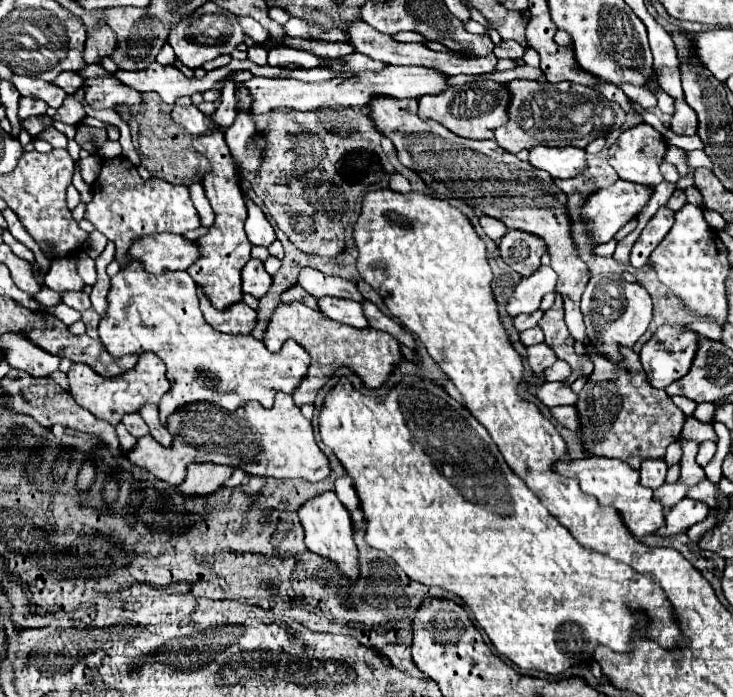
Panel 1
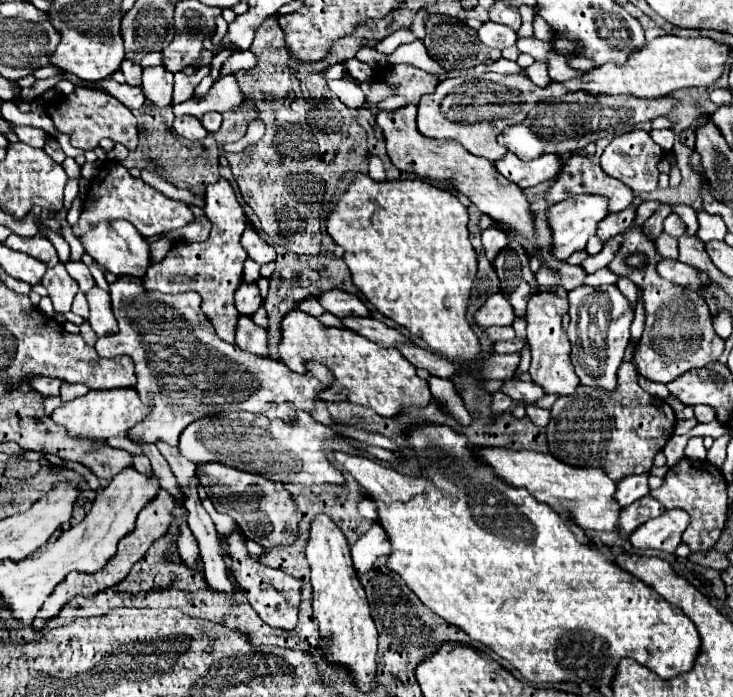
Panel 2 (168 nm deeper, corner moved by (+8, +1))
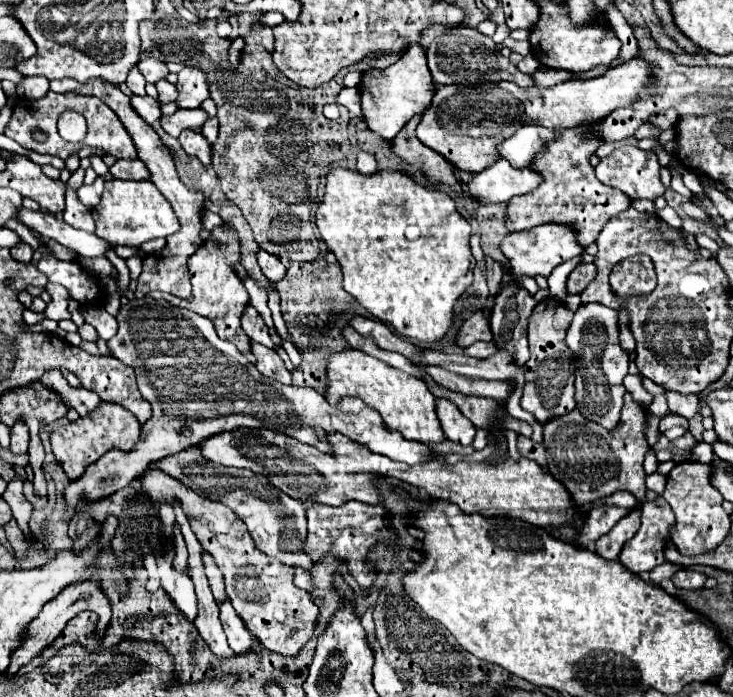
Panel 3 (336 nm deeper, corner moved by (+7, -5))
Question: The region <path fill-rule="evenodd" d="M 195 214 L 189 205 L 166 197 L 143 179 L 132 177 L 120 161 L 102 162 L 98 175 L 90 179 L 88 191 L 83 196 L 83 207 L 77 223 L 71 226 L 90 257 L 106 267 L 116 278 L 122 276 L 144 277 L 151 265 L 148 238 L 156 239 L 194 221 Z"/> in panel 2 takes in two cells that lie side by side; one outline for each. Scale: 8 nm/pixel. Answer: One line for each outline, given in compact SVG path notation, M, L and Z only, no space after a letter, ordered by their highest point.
M107 160L102 162L98 175L90 179L88 191L83 196L80 218L71 226L71 231L79 238L102 222L125 220L134 225L144 237L156 239L168 231L192 223L194 217L195 214L192 213L188 204L170 199L146 184L143 179L132 177L127 167L124 167L120 161Z
M125 220L102 222L89 233L79 237L82 246L90 257L93 257L102 267L106 267L116 278L122 276L144 277L148 266L151 265L150 244L147 237L138 232L134 225Z

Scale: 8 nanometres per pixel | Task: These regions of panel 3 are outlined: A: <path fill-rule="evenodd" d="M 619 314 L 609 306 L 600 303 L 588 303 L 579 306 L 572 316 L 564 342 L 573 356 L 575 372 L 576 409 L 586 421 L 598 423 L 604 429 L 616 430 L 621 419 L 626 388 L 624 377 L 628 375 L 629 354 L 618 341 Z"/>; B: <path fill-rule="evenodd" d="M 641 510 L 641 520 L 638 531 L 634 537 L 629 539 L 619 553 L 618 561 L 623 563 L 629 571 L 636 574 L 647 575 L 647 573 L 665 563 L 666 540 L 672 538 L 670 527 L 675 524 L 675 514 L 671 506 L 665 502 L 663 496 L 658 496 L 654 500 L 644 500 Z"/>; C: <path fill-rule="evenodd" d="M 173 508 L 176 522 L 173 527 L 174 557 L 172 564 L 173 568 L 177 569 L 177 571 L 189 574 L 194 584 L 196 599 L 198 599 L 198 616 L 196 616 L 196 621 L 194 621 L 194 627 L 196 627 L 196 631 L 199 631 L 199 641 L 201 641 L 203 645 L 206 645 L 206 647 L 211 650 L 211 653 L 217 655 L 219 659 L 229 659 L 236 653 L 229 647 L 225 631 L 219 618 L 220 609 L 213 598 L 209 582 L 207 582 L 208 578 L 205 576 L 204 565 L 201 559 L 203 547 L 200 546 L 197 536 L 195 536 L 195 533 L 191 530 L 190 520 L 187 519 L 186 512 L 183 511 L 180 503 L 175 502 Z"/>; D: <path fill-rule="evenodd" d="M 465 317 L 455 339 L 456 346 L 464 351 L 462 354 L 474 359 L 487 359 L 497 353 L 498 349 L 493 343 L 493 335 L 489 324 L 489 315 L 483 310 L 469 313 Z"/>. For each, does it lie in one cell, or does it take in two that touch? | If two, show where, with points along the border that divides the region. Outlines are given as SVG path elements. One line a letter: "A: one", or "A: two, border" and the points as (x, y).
A: one
B: one
C: two, border (176, 521), (187, 549), (188, 573)
D: two, border (491, 340), (476, 340), (464, 350)

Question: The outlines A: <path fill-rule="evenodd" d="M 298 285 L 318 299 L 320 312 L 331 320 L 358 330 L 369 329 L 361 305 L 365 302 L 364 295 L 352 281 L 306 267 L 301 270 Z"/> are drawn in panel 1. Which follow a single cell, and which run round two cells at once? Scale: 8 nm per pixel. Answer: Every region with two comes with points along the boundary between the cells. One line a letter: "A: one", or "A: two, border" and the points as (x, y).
A: two, border (318, 299), (323, 296), (332, 296), (353, 299), (360, 303)

